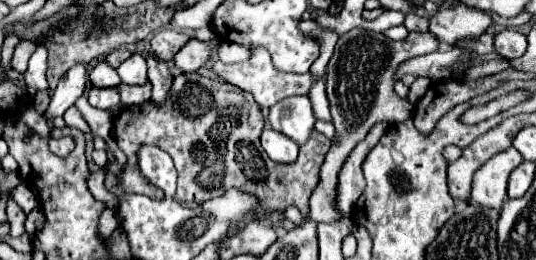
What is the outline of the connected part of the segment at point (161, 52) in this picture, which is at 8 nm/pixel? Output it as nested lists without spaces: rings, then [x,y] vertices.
[[[166,28],[166,30],[160,30],[154,34],[152,38],[152,50],[154,50],[154,56],[160,58],[160,60],[172,60],[174,54],[190,40],[190,36],[182,34],[182,32],[176,32],[172,28]]]

